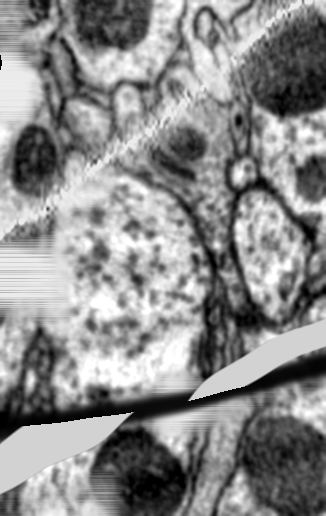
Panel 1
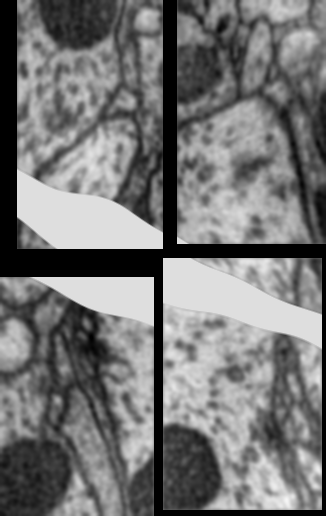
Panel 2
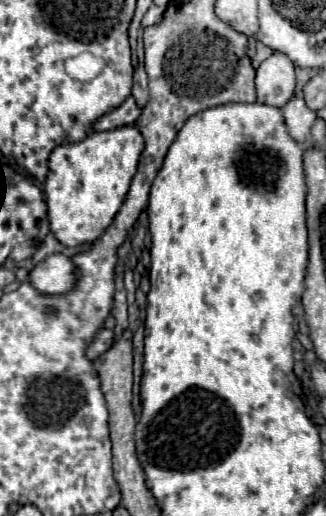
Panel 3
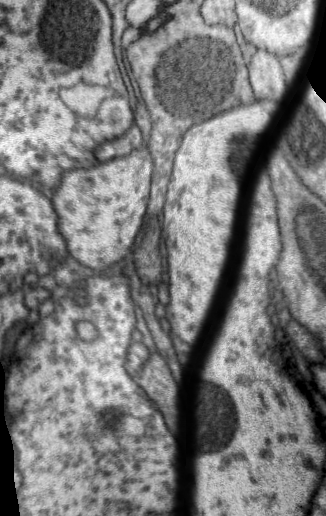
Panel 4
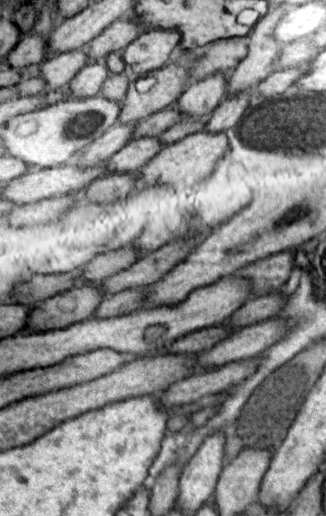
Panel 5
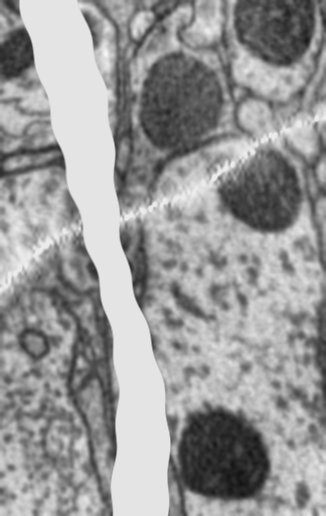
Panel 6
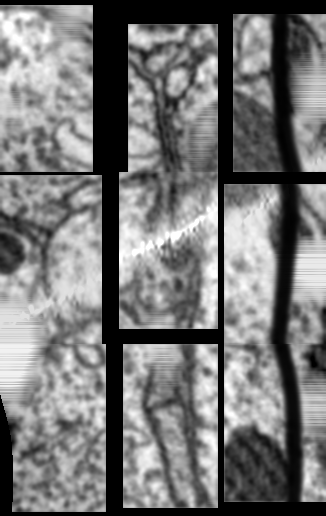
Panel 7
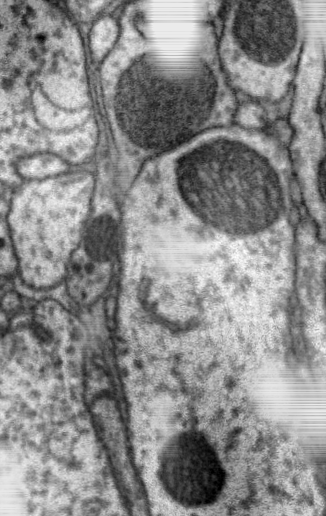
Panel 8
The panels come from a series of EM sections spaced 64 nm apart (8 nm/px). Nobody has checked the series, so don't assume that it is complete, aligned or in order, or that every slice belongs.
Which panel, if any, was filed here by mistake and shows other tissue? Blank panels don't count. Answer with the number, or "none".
5

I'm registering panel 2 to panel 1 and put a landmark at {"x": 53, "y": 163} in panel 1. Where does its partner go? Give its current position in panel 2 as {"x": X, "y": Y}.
{"x": 317, "y": 104}

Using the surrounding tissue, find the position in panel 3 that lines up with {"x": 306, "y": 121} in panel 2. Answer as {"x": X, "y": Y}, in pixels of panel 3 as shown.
{"x": 316, "y": 144}

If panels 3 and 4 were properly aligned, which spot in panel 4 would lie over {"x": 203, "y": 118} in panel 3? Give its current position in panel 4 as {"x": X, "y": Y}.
{"x": 203, "y": 127}

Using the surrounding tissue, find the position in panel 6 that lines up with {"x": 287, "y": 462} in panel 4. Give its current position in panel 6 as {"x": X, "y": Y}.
{"x": 322, "y": 509}

